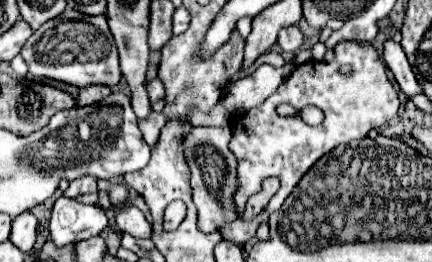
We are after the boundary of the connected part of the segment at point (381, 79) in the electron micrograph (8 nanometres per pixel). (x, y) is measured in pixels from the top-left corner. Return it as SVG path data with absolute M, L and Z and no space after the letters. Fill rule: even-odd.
M342 42L336 48L336 58L332 62L304 62L296 66L296 70L280 84L280 88L264 100L264 104L248 110L244 116L236 116L232 122L232 140L230 150L238 160L238 190L234 192L234 206L238 218L232 224L224 224L218 228L224 240L234 244L244 244L256 236L256 228L262 222L268 222L268 216L284 204L284 200L292 194L294 186L300 178L314 166L318 158L336 148L338 144L348 144L352 140L362 140L370 130L386 126L398 112L400 100L398 92L388 80L386 64L378 56L376 48L370 42ZM342 64L352 64L354 74L342 76L338 68ZM280 102L292 104L298 112L306 106L316 106L324 112L324 122L318 126L308 126L300 114L292 118L280 118L276 114L276 106ZM264 178L278 178L280 190L270 200L264 214L256 216L252 222L242 220L244 206L248 198L262 188Z

